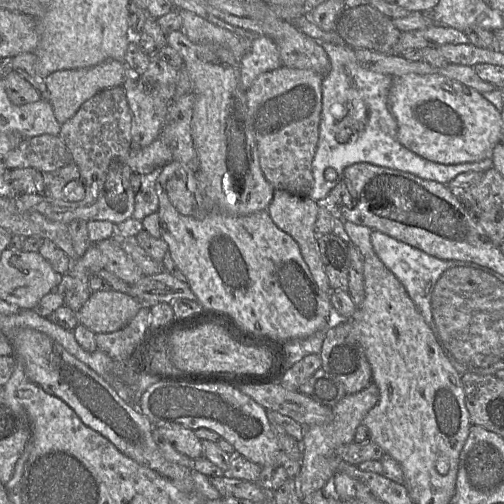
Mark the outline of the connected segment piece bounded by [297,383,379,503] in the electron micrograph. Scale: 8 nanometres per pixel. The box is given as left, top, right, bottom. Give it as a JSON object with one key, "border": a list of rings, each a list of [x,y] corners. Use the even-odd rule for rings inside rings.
{"border":[[[370,383],[365,389],[355,394],[346,395],[332,407],[333,420],[322,425],[304,426],[302,443],[302,466],[297,475],[297,485],[303,503],[303,498],[322,490],[337,470],[342,458],[337,455],[337,448],[354,441],[356,429],[362,424],[367,413],[378,403],[379,389]]]}

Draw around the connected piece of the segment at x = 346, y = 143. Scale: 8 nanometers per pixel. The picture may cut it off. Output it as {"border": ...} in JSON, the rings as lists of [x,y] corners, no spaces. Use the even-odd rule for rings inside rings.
{"border":[[[356,56],[354,64],[336,63],[336,68],[331,68],[328,75],[324,76],[322,82],[322,112],[319,125],[319,138],[316,152],[312,161],[312,174],[314,179],[313,187],[309,197],[318,203],[318,206],[325,205],[325,198],[330,191],[343,179],[345,168],[355,163],[369,163],[376,166],[400,170],[411,173],[425,180],[432,180],[447,185],[457,175],[465,172],[485,173],[493,167],[492,158],[487,158],[479,162],[462,164],[441,164],[420,157],[405,148],[398,141],[398,124],[388,105],[388,95],[393,82],[393,77],[368,70],[359,64]],[[346,116],[359,121],[356,131],[352,136],[350,131],[345,131],[338,127]]]}

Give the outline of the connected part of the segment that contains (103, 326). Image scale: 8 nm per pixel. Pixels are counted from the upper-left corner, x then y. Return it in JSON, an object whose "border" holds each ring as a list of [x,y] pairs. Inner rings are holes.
{"border":[[[114,290],[97,291],[92,292],[76,312],[76,318],[80,325],[95,334],[111,333],[125,327],[142,307],[128,294]]]}

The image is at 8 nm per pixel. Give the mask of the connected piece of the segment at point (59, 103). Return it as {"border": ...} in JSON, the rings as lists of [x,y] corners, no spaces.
{"border":[[[107,60],[88,68],[55,71],[44,79],[47,92],[43,98],[50,102],[56,119],[62,125],[74,116],[85,101],[102,90],[123,85],[128,77],[125,62],[117,60]]]}

